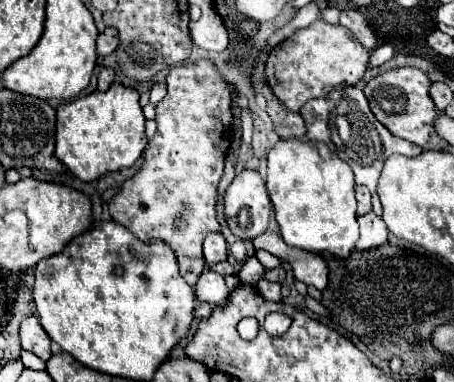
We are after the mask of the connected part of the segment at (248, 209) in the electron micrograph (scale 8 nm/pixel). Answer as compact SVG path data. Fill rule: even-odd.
M241 171L225 193L225 217L233 235L255 239L267 229L271 201L259 171Z

